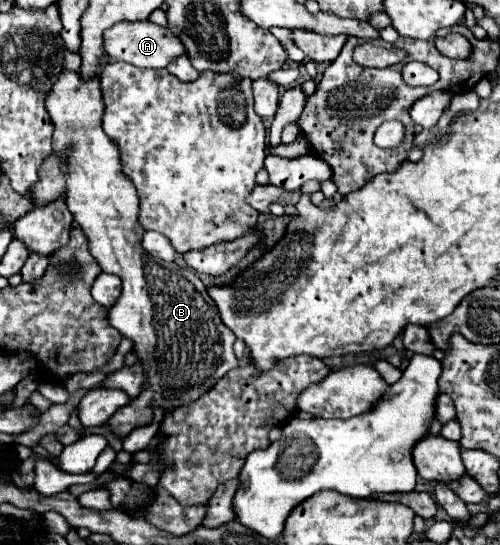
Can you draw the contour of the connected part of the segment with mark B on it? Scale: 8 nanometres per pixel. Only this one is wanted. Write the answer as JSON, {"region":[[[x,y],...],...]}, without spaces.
{"region":[[[62,71],[62,77],[54,83],[52,91],[46,99],[46,111],[54,123],[54,135],[52,135],[52,147],[54,153],[62,161],[62,169],[66,173],[66,203],[70,213],[74,215],[74,221],[84,229],[88,241],[90,241],[90,253],[106,273],[114,273],[122,279],[122,295],[118,301],[110,307],[110,325],[114,325],[124,337],[134,341],[134,351],[140,357],[140,363],[146,371],[146,385],[142,393],[130,401],[130,405],[120,407],[106,425],[112,429],[116,437],[126,437],[134,427],[142,427],[152,423],[152,411],[150,405],[162,405],[170,411],[178,405],[186,405],[200,397],[200,393],[206,393],[220,377],[224,377],[230,369],[238,365],[238,359],[234,355],[234,341],[236,335],[222,323],[216,303],[206,293],[204,283],[198,279],[196,273],[192,273],[186,267],[180,267],[178,263],[166,263],[156,261],[154,257],[148,257],[140,245],[140,237],[144,229],[138,223],[138,195],[124,177],[122,165],[120,165],[120,149],[116,149],[116,143],[110,141],[110,137],[102,129],[102,115],[104,115],[104,101],[100,91],[98,77],[92,77],[84,81],[74,71]]]}

